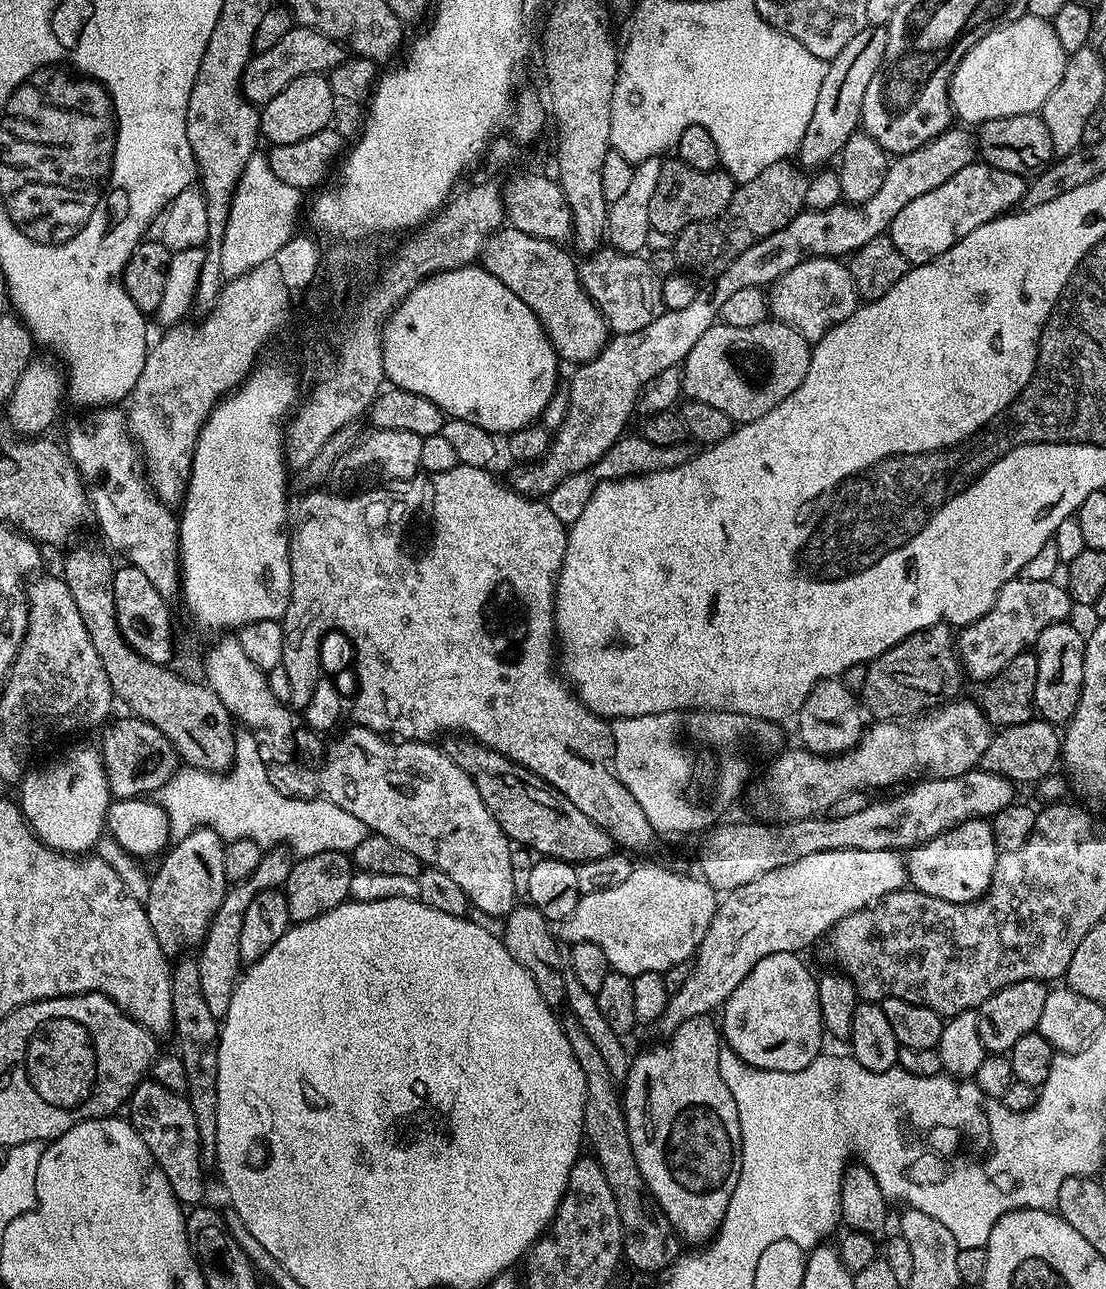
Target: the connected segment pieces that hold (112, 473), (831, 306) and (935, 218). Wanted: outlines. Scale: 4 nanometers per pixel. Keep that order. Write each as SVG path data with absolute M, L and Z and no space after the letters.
M96 406L85 412L88 413L68 432L66 451L74 466L80 471L80 477L88 489L90 512L94 520L100 523L100 532L105 540L103 543L113 553L121 552L128 559L125 561L131 567L142 570L142 574L150 578L158 594L162 594L165 598L172 598L175 592L177 595L181 591L180 526L177 517L173 513L172 516L168 513L171 512L169 505L163 504L152 491L140 454L140 446L128 431L127 415L116 406Z
M811 256L782 274L770 288L770 312L780 323L798 330L809 342L823 338L835 324L846 322L858 307L854 278L847 263L830 256Z
M983 162L966 166L958 170L954 178L942 182L942 186L926 190L926 194L914 198L914 202L909 202L898 213L890 229L894 246L898 246L909 265L928 264L946 254L950 246L962 242L970 230L978 230L978 226L1011 213L1023 201L1025 187L1025 177L1018 174L998 170Z

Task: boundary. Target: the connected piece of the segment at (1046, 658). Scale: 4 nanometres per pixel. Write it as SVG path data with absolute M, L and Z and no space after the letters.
M1052 623L1036 639L1034 651L1038 662L1037 685L1033 707L1041 719L1057 726L1069 722L1081 697L1081 684L1085 676L1085 646L1083 631L1074 628L1072 623Z

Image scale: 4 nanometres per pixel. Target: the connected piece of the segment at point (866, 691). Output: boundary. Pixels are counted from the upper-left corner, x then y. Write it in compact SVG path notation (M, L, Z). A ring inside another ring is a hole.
M935 624L910 634L877 660L871 661L866 667L866 682L860 685L858 696L869 717L896 722L901 718L919 717L957 699L961 695L960 683L963 680L966 676L954 643L953 629L947 624Z

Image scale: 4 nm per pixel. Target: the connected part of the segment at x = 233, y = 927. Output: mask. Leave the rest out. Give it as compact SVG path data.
M277 846L267 849L262 862L258 862L258 870L254 870L250 878L235 881L224 893L222 906L218 906L212 923L208 925L208 935L199 949L198 959L202 974L202 990L206 994L206 1006L212 1008L214 1018L218 1021L223 1021L226 1010L230 1010L230 998L236 989L236 981L242 975L238 941L242 935L242 918L246 918L246 906L254 902L254 894L267 888L280 888L284 885L293 863L293 853L287 847Z

